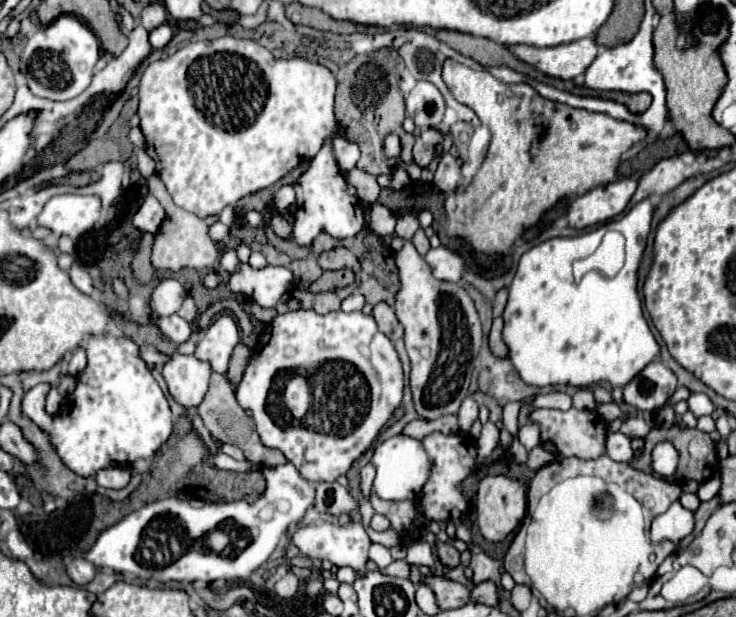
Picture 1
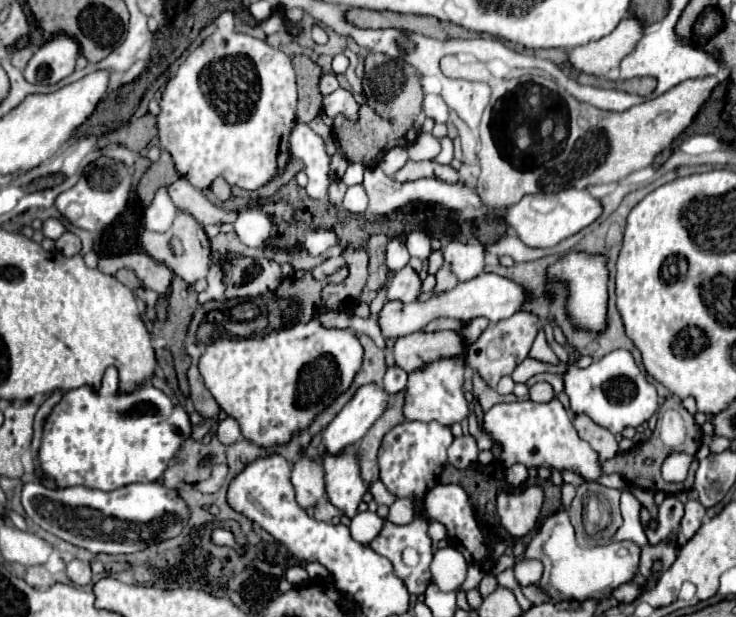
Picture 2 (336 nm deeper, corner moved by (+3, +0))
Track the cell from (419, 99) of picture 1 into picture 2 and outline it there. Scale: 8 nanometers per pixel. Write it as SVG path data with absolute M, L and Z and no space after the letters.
M426 95L422 107L424 107L426 117L434 119L436 123L446 123L448 121L448 105L442 101L442 97L438 97L438 95Z

